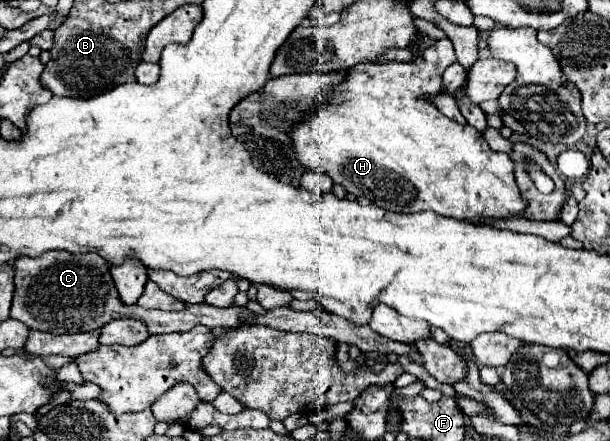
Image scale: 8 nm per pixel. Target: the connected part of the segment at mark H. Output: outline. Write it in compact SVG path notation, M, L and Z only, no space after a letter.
M440 38L440 40L434 40L432 46L428 46L426 52L420 56L420 60L416 60L412 64L398 64L398 62L374 64L374 62L368 62L368 64L360 64L358 68L348 70L348 78L334 90L332 100L328 100L324 106L320 106L320 110L310 120L302 122L300 126L296 126L296 130L292 130L290 138L292 138L292 144L294 144L296 158L300 160L302 166L328 174L336 184L342 184L350 194L354 194L354 196L366 196L370 202L374 202L376 206L380 206L384 210L390 210L390 212L414 214L414 212L432 210L436 214L442 214L442 216L448 216L448 218L454 218L454 220L462 220L462 222L472 222L472 224L486 224L486 220L490 220L490 218L492 220L506 220L506 218L524 216L524 210L526 210L528 202L520 196L520 190L516 186L516 180L514 180L514 162L510 160L510 156L490 150L490 146L486 144L484 136L476 128L472 128L468 124L462 126L462 124L458 124L458 122L442 116L436 110L436 106L432 106L428 100L424 102L424 98L422 98L424 94L440 94L440 90L442 90L442 74L454 62L456 62L456 54L454 54L452 42L448 38Z

